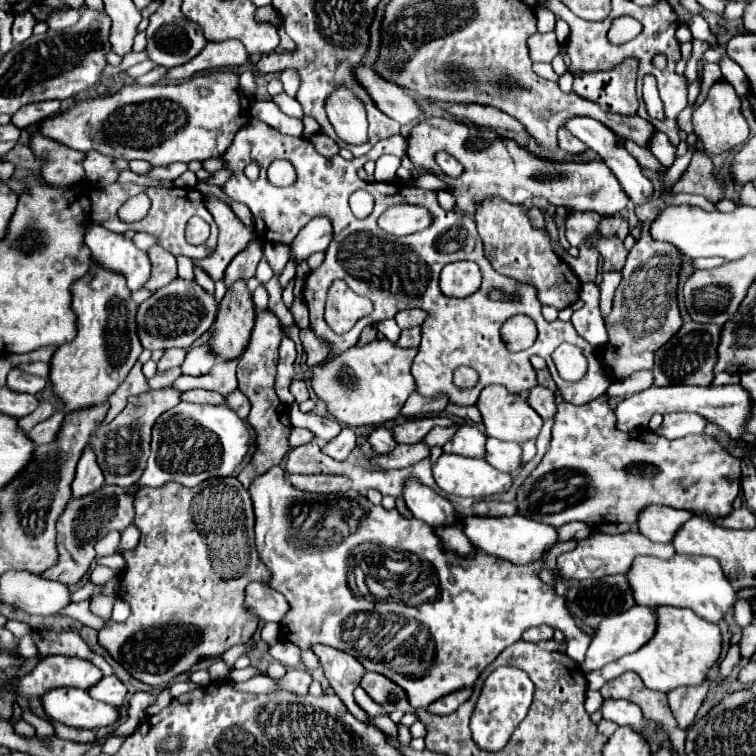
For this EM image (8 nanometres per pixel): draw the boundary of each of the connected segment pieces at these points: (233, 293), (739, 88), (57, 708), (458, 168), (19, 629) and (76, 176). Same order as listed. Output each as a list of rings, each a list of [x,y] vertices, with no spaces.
[[[239,280],[227,290],[221,302],[215,332],[209,340],[209,346],[223,360],[241,356],[245,346],[249,344],[253,322],[255,322],[255,306],[245,282]]]
[[[729,57],[721,61],[725,62],[725,65],[719,65],[722,78],[735,88],[739,96],[747,97],[750,93],[749,83],[742,68]]]
[[[75,688],[51,690],[43,696],[43,708],[49,718],[73,728],[105,728],[121,718],[117,706],[93,700],[89,692]]]
[[[439,152],[439,154],[435,156],[435,160],[437,160],[437,164],[441,166],[441,170],[443,170],[447,176],[451,176],[451,178],[461,176],[463,166],[461,166],[453,156],[449,156],[447,152]]]
[[[9,620],[7,622],[7,630],[11,630],[15,634],[15,640],[19,640],[21,636],[25,636],[25,634],[31,632],[31,628],[25,622],[19,622],[19,620]]]
[[[35,134],[29,140],[29,148],[37,158],[45,162],[41,168],[41,176],[45,178],[47,184],[57,188],[67,188],[71,184],[85,180],[81,168],[83,152],[75,152],[67,146],[59,146],[57,142],[43,138],[41,134]]]

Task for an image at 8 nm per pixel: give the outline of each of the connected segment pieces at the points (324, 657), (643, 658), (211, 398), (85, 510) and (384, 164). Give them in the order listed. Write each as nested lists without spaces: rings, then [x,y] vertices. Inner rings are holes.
[[[315,644],[311,646],[311,650],[315,652],[315,656],[319,658],[319,664],[331,684],[331,688],[335,690],[335,694],[341,698],[341,702],[347,706],[347,710],[359,720],[365,722],[367,726],[375,726],[371,722],[371,718],[367,716],[367,712],[363,712],[355,698],[353,698],[353,690],[359,686],[359,678],[363,676],[363,666],[359,666],[359,662],[355,658],[351,658],[345,652],[339,652],[331,646],[323,646],[323,644]]]
[[[661,606],[659,610],[659,630],[655,632],[655,638],[643,646],[643,650],[623,656],[605,668],[591,672],[587,676],[589,690],[599,690],[607,680],[631,670],[637,672],[645,686],[659,692],[671,692],[679,686],[699,686],[707,680],[707,674],[711,666],[721,656],[721,630],[717,624],[711,624],[699,616],[693,614],[693,610],[679,610],[673,606]]]
[[[187,390],[181,394],[181,400],[193,404],[225,404],[225,396],[209,390]]]
[[[103,486],[99,494],[91,494],[81,500],[71,500],[71,504],[57,522],[59,562],[53,568],[45,570],[41,576],[47,580],[63,582],[67,586],[77,584],[95,560],[93,542],[99,536],[105,536],[107,530],[119,530],[119,532],[125,530],[129,524],[133,524],[133,518],[135,518],[133,498],[127,498],[127,494],[123,494],[123,488],[119,486]]]
[[[381,156],[381,158],[377,160],[375,178],[377,178],[379,182],[389,182],[389,180],[395,176],[397,168],[399,168],[399,160],[397,160],[395,156]]]

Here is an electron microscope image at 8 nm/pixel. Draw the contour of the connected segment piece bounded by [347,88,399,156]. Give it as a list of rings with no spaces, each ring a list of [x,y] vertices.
[[[361,88],[361,100],[363,100],[365,106],[367,106],[369,140],[367,140],[365,144],[361,144],[361,146],[351,146],[351,144],[347,144],[349,150],[353,152],[353,156],[363,156],[363,154],[367,154],[379,140],[385,140],[385,138],[389,138],[389,136],[393,136],[393,134],[399,134],[399,122],[387,118],[387,116],[375,106],[375,102],[371,100],[371,96],[367,94],[365,88]]]

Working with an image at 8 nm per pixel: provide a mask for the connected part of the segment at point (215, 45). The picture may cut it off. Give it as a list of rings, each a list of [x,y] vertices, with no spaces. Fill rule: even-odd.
[[[237,40],[209,42],[191,62],[171,68],[167,72],[167,78],[169,80],[185,80],[203,70],[241,66],[241,64],[247,64],[247,52],[241,42],[237,42]]]

